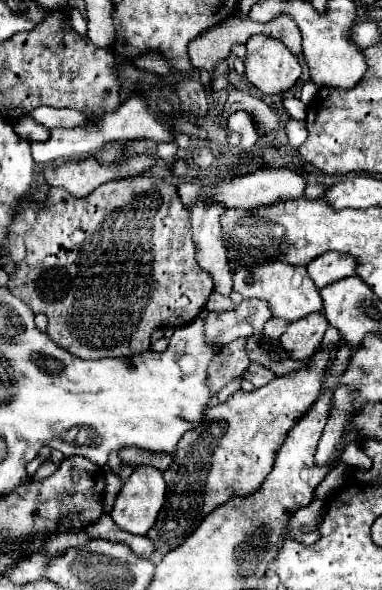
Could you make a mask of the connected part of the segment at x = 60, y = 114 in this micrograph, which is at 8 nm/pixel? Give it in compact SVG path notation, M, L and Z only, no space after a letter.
M37 107L33 111L33 121L39 125L53 129L53 127L77 127L85 123L85 115L73 109L53 109L53 107Z

